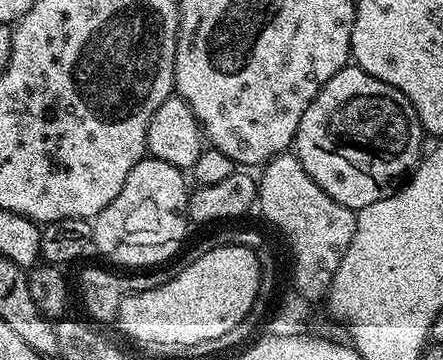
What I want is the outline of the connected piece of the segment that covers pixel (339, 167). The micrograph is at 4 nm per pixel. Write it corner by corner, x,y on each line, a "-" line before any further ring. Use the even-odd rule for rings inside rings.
349,64
326,80
310,108
306,108
298,124
294,153
302,168
306,168
310,180
314,180
330,200
338,200
338,204
358,212
401,189
402,183
421,161
425,137
418,112
414,112
414,104
410,104
405,94
370,76
361,66

